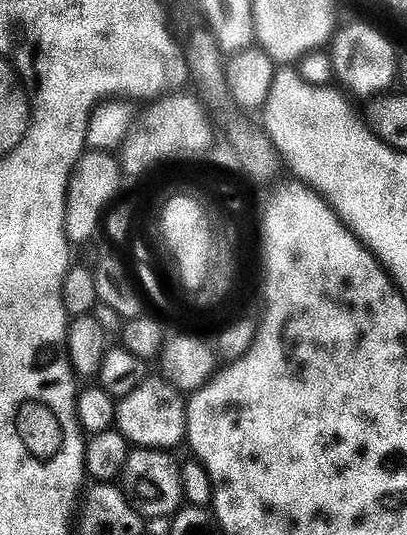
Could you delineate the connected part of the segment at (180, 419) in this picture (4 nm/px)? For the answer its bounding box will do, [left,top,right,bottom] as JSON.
[116,377,187,449]

